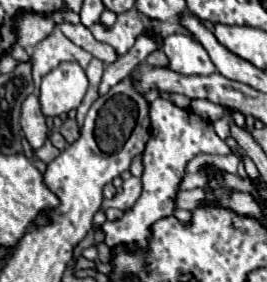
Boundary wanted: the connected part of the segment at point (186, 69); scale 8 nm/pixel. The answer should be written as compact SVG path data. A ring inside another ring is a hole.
M181 33L167 35L163 39L161 49L165 51L169 61L167 69L175 73L181 73L185 77L215 73L215 65L211 63L207 51L187 35L181 35Z

